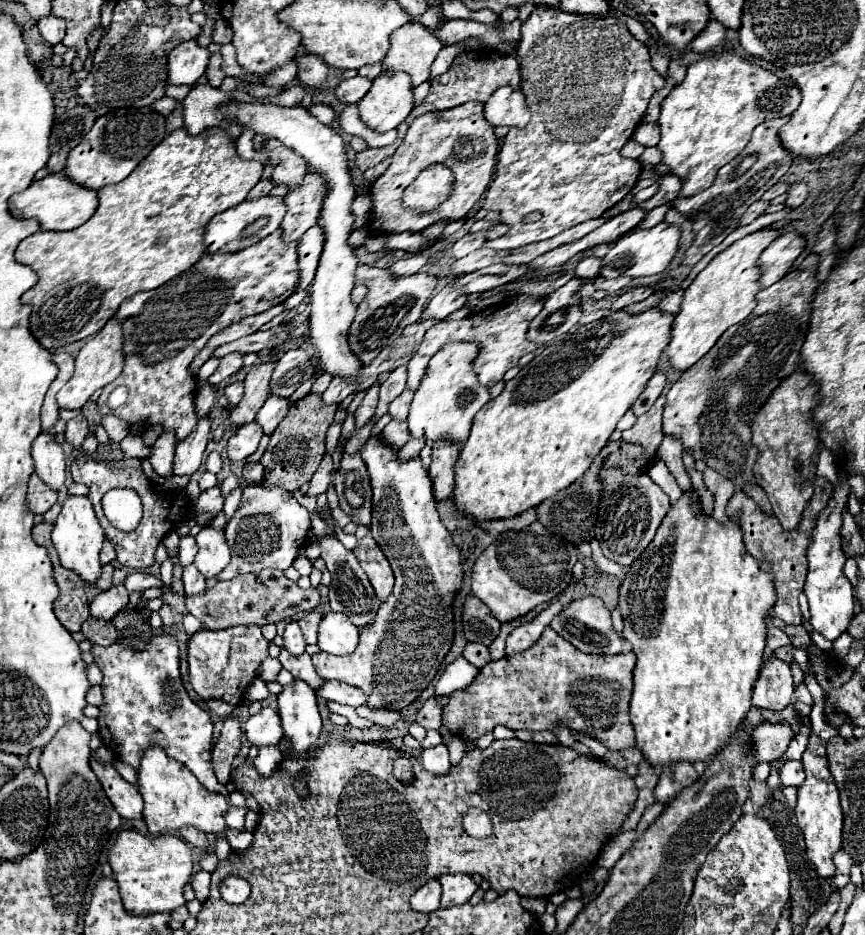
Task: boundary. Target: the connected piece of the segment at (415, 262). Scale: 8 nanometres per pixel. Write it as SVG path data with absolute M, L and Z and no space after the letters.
M412 255L412 257L404 257L404 259L396 261L388 271L390 271L390 273L394 273L396 277L414 275L414 273L418 273L426 263L428 263L428 259L426 259L426 257L422 257L422 255Z

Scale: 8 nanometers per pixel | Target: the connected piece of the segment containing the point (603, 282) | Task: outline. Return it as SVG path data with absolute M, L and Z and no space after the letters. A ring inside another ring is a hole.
M598 277L594 281L594 285L596 285L596 289L604 289L608 293L616 293L616 291L620 291L620 289L626 287L624 279L602 279L602 277Z

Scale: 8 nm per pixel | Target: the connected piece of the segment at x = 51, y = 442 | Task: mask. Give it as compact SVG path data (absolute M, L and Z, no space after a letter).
M42 431L32 443L32 457L36 461L36 473L52 489L60 489L66 480L66 456L56 443L52 431Z

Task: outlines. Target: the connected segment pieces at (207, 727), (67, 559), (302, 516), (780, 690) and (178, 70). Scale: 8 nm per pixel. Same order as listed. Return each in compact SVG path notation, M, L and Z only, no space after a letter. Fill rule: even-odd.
M156 635L142 651L132 651L120 643L114 643L108 647L94 645L92 655L94 655L96 665L100 667L100 671L104 675L104 679L102 679L104 703L98 707L100 709L98 733L104 739L102 741L104 747L108 747L116 759L122 759L122 761L130 763L134 769L138 769L144 749L148 745L160 745L172 759L184 763L206 789L221 793L228 798L229 793L225 786L216 781L212 765L210 765L214 727L212 727L210 715L188 697L188 693L182 685L180 669L178 669L178 643L176 643L176 639L170 635Z
M66 497L62 511L56 519L56 527L52 531L52 543L54 549L60 555L60 563L66 569L72 569L74 573L80 575L82 581L88 585L96 585L102 573L102 563L100 563L100 551L104 543L104 529L100 527L96 513L92 509L92 503L88 497Z
M258 483L246 485L240 507L224 527L232 551L232 561L218 575L218 579L228 581L244 573L262 571L266 567L286 571L298 557L298 549L308 545L310 527L312 527L310 513L292 497L290 491L282 487L262 487Z
M770 655L760 671L760 677L754 685L752 703L758 709L772 709L782 711L788 703L792 703L794 683L790 665L780 661L776 655ZM772 659L772 663L768 663Z
M196 41L180 43L168 55L168 83L170 85L194 85L208 67L210 51Z

